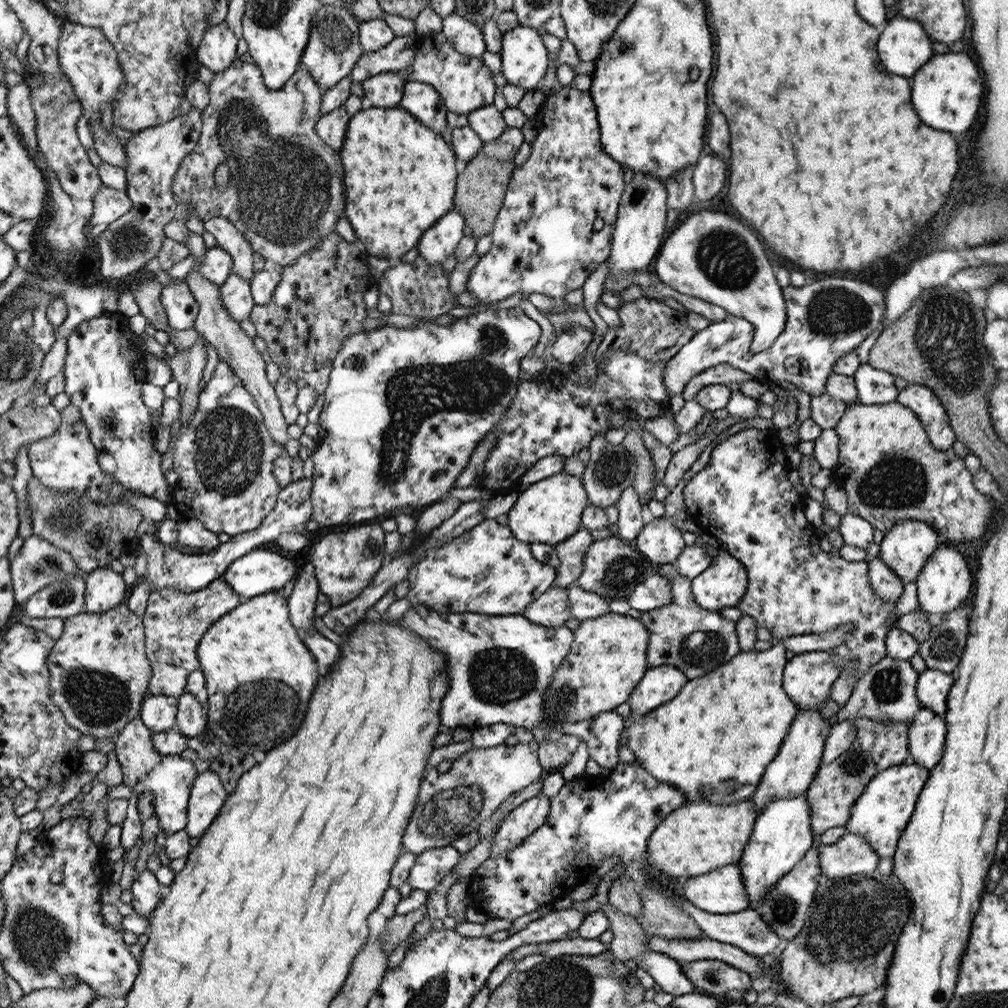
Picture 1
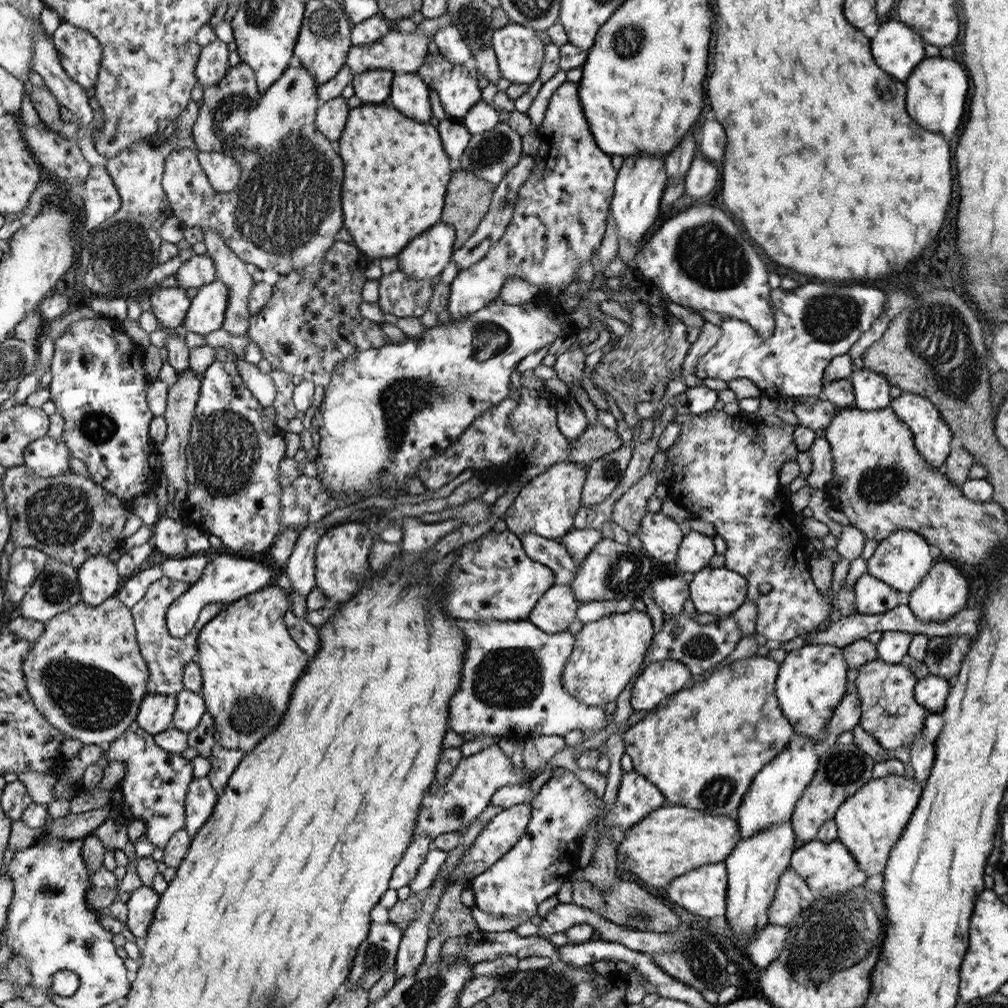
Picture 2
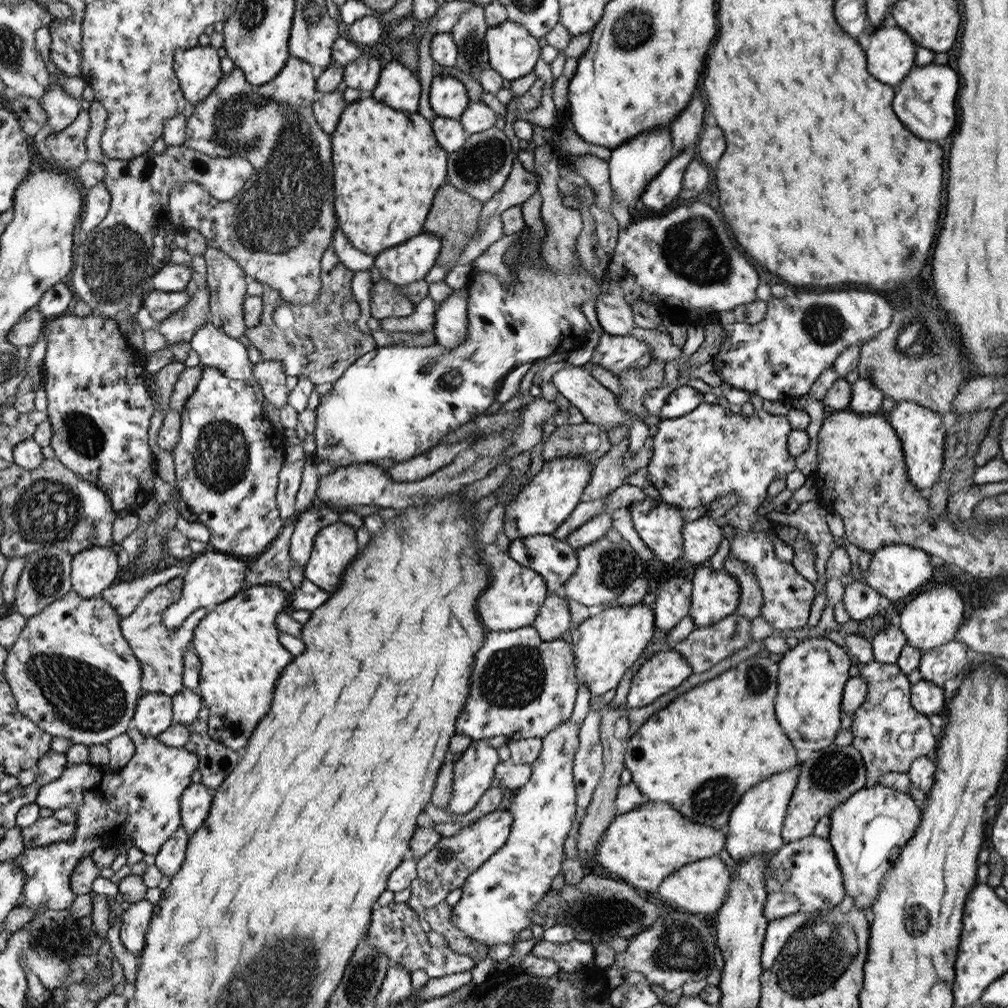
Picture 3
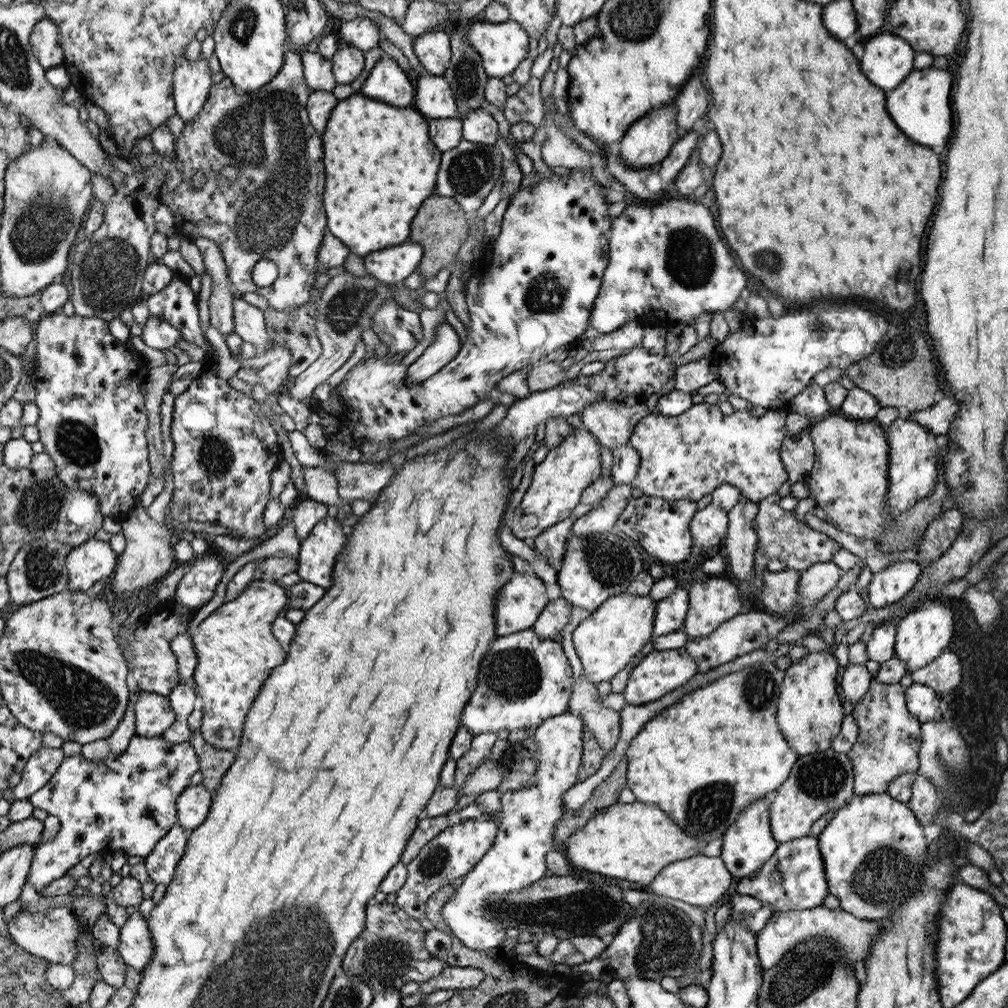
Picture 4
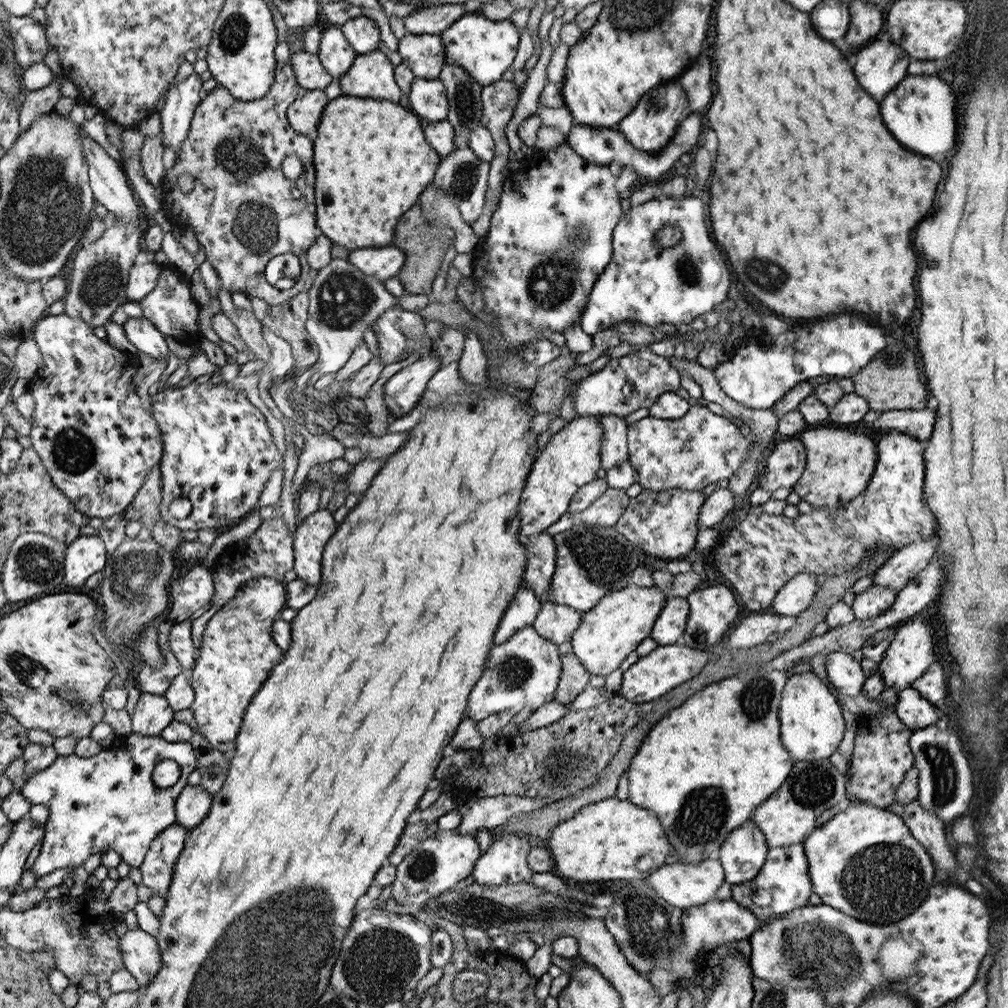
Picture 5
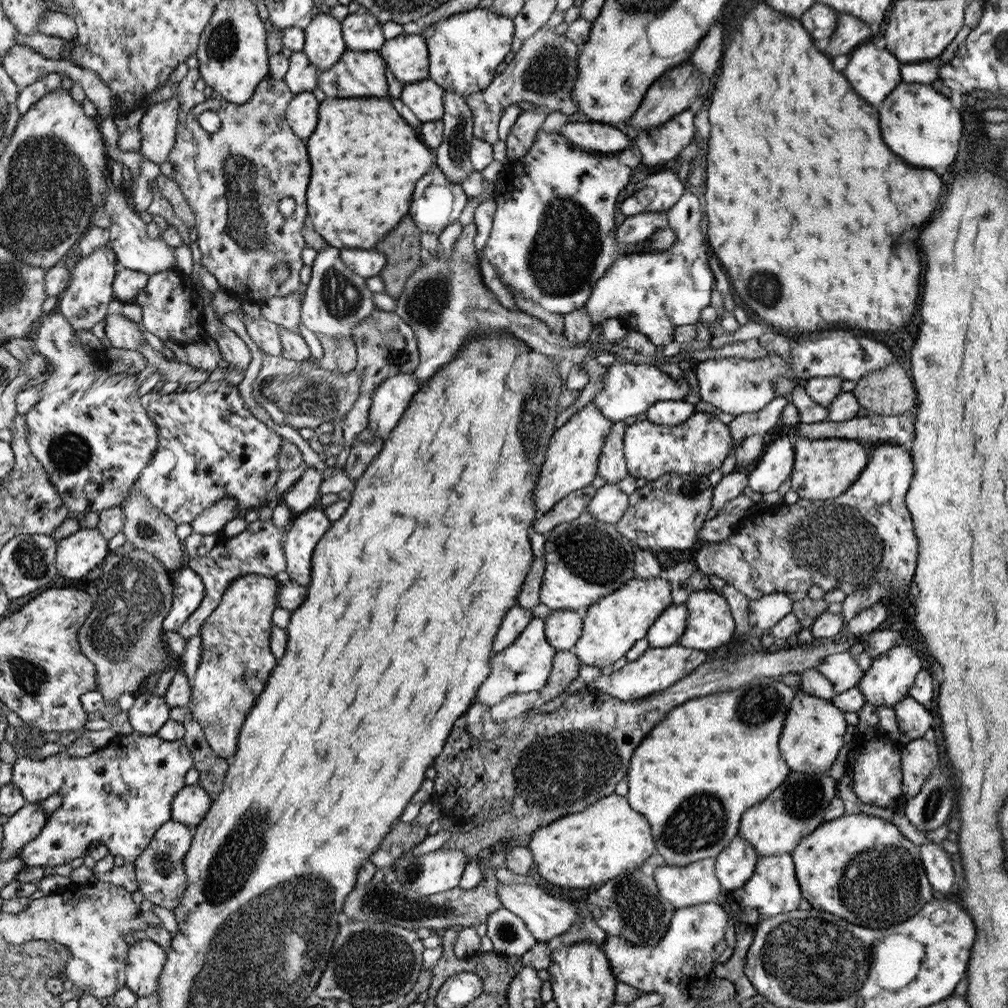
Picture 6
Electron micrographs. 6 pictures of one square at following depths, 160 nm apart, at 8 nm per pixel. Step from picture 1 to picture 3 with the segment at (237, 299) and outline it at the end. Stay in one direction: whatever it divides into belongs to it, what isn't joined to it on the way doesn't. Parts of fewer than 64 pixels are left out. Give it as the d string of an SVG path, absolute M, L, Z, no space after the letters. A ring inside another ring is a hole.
M206 286L190 298L184 309L160 324L158 331L168 344L190 343L192 336L211 319L210 298L210 289Z

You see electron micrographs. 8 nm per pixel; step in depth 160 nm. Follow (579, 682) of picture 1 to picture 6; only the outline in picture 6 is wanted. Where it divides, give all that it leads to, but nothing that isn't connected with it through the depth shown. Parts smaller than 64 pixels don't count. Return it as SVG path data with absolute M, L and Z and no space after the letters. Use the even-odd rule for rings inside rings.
M663 576L640 579L634 578L614 593L602 597L587 609L583 618L583 629L572 651L583 665L613 666L620 660L634 642L646 637L654 621L670 606L670 583Z

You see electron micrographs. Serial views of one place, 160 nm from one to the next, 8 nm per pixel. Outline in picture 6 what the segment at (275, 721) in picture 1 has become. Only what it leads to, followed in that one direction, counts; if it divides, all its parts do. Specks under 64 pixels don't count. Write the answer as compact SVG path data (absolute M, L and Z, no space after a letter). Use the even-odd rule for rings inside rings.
M246 574L246 576L235 578L223 592L220 604L212 611L199 630L202 652L199 667L192 681L193 717L203 728L206 740L213 752L227 760L230 760L237 752L237 742L243 722L258 700L258 695L262 694L272 668L276 668L278 664L268 646L270 632L272 632L272 612L275 612L274 608L279 603L279 600L276 600L276 594L279 592L274 577Z

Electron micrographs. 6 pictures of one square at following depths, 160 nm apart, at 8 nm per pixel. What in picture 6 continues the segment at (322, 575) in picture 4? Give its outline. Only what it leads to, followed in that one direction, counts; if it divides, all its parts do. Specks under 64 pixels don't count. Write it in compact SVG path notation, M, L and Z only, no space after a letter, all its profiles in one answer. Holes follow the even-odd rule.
M308 509L294 515L285 532L283 551L286 572L292 581L307 587L312 576L312 557L316 544L333 522L322 510Z

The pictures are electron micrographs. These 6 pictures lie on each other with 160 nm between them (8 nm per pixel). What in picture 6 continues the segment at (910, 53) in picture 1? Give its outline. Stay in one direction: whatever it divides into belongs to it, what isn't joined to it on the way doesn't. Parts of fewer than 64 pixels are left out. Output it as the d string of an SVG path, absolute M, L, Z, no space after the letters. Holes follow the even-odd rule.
M864 44L854 50L844 74L870 104L880 104L902 82L900 62L890 52Z

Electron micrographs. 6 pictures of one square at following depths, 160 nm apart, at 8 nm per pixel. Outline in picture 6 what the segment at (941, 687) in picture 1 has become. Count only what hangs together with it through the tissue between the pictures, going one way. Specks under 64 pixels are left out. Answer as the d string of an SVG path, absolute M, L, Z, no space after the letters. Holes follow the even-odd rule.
M907 694L893 709L900 732L910 741L930 736L934 716L922 703L916 702Z

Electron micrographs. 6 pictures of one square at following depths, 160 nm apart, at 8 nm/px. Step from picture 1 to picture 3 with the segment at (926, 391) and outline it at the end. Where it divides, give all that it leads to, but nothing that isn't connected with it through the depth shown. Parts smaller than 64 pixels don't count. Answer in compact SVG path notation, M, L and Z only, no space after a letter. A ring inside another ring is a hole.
M902 400L896 402L890 413L886 413L885 416L889 419L896 435L900 437L910 482L913 482L917 490L929 491L937 482L942 466L944 466L942 462L947 430L940 419L941 415L916 402Z

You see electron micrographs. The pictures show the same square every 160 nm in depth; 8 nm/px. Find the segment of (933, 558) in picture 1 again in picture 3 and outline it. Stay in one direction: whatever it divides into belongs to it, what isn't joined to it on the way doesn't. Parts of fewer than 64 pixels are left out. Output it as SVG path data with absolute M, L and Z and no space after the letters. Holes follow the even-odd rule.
M943 584L920 593L899 610L899 627L906 636L907 644L918 647L921 654L956 639L964 621L964 601L953 585Z

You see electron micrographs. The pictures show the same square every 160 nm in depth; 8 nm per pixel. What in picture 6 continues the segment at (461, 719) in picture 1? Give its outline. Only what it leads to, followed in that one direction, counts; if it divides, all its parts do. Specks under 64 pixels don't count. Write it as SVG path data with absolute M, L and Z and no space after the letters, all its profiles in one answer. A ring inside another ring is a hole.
M534 617L529 622L528 628L508 649L494 653L492 672L478 689L476 700L491 707L510 695L539 692L548 684L549 674L553 670L553 658L554 646L548 641L545 634L545 620Z

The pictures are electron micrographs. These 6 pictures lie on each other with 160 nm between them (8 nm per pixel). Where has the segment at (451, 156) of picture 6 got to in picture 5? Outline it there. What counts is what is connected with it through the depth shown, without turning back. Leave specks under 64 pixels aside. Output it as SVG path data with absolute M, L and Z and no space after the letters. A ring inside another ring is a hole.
M446 62L440 74L440 79L445 84L446 92L448 92L449 116L446 119L452 123L456 131L456 148L458 150L468 148L468 135L481 125L481 95L484 87L475 78L472 78L471 74L461 64L455 64L455 62Z

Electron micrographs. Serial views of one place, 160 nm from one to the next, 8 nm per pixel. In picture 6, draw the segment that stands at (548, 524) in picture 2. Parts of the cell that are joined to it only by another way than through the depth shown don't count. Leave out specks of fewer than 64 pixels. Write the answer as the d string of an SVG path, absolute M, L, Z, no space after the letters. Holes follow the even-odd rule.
M588 403L568 422L558 428L550 441L549 452L538 475L534 491L534 502L537 503L537 515L540 517L552 511L558 502L568 497L575 490L584 489L592 484L600 472L600 456L605 442L612 433L613 422L593 403Z

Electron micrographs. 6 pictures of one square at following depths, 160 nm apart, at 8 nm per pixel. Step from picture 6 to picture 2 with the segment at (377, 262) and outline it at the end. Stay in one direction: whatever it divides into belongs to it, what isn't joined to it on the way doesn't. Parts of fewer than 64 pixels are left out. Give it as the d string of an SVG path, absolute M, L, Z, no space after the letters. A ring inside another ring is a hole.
M438 222L420 238L413 238L405 250L397 254L397 270L404 270L409 278L418 280L438 276L451 260L455 236L455 228Z

